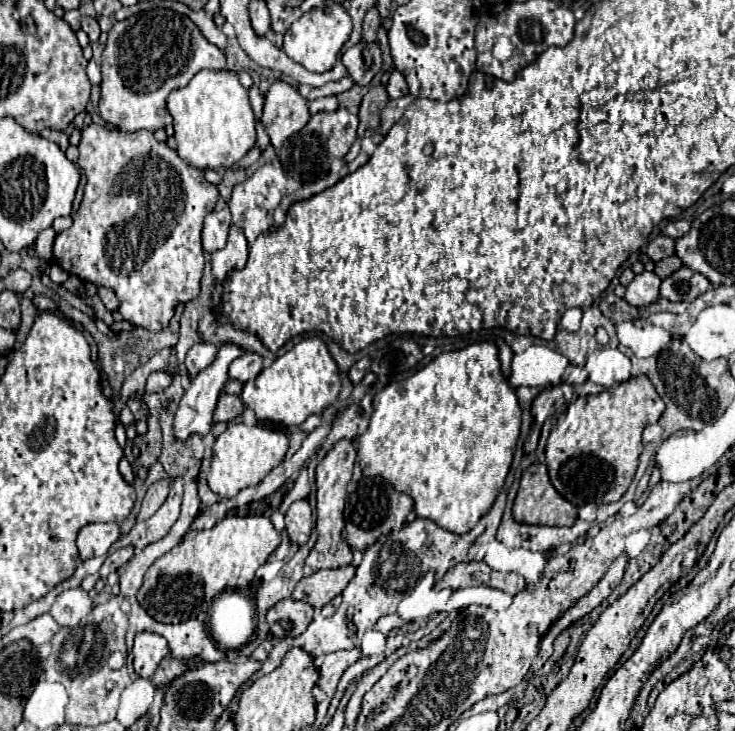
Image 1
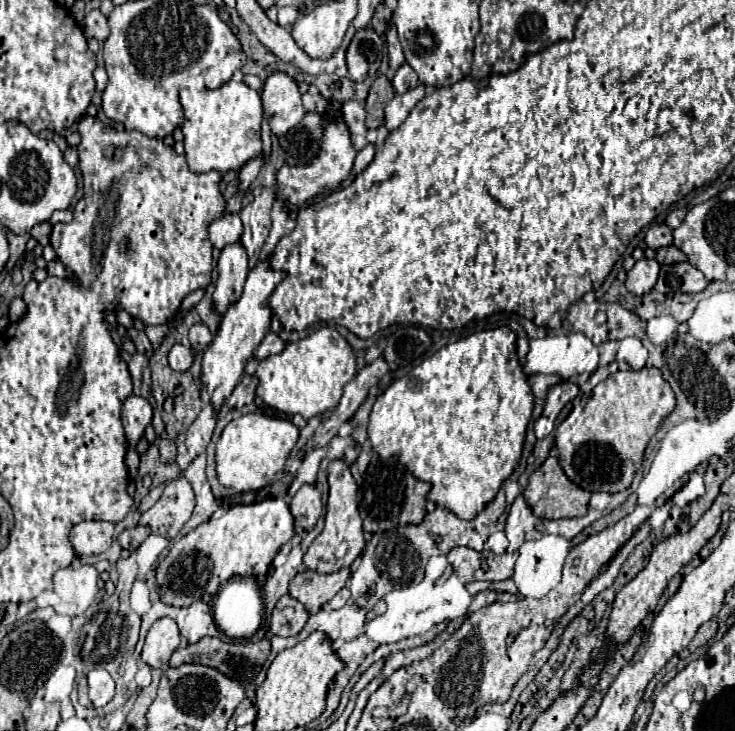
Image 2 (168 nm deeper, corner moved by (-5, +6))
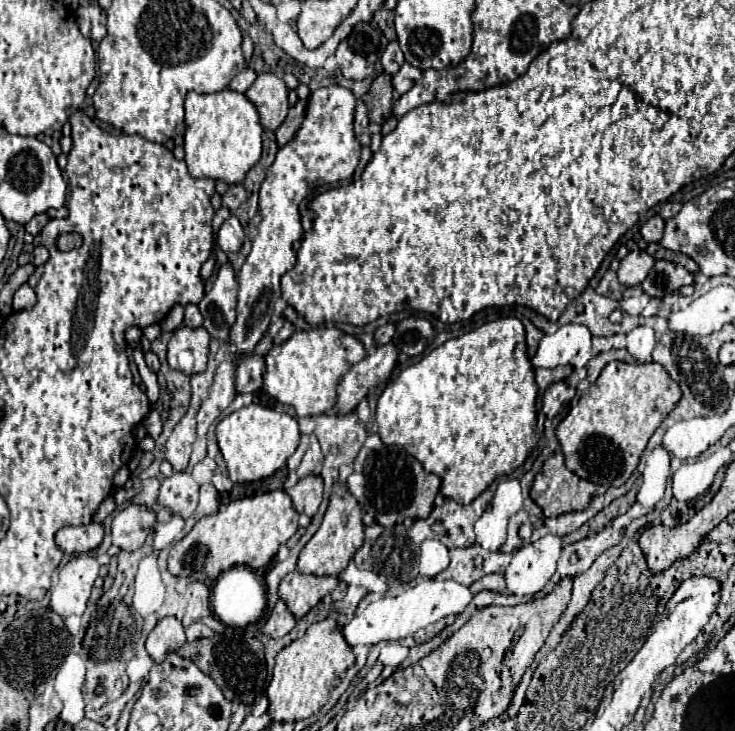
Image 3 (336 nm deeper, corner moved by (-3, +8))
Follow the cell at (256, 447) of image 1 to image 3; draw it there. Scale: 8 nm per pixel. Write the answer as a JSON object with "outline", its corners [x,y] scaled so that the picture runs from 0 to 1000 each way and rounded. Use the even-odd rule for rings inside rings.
{"outline":[[[340,551],[327,562],[305,570],[294,584],[294,598],[310,639],[310,653],[318,661],[337,661],[367,653],[389,633],[389,628],[408,606],[405,576],[397,568],[348,551]]]}

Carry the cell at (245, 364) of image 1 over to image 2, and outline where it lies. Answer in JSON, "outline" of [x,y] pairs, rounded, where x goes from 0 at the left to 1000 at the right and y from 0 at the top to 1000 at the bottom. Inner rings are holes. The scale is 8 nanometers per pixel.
{"outline":[[[365,456],[365,458],[356,464],[356,469],[348,475],[348,480],[346,480],[346,491],[348,491],[348,494],[359,494],[359,491],[365,491],[367,486],[381,483],[381,480],[384,480],[381,472],[384,472],[384,477],[389,475],[378,458]]]}

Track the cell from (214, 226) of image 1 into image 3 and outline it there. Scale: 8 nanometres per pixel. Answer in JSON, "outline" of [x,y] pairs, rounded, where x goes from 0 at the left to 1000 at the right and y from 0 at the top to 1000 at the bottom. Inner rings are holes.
{"outline":[[[313,294],[313,300],[305,302],[305,308],[299,311],[297,316],[297,327],[294,327],[294,335],[305,343],[305,346],[321,346],[327,338],[329,338],[329,330],[332,330],[332,313],[327,308],[327,302]]]}

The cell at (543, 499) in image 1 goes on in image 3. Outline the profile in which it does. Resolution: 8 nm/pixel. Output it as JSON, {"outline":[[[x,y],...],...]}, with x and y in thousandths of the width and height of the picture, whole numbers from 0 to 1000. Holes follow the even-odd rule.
{"outline":[[[754,620],[743,628],[737,644],[727,653],[721,680],[737,694],[743,707],[759,707],[776,699],[792,699],[800,694],[811,674],[811,663],[789,655],[770,642],[767,622]]]}

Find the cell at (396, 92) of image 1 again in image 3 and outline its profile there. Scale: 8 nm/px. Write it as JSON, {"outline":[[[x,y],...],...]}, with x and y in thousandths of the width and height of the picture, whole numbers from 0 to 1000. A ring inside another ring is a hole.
{"outline":[[[550,86],[550,89],[544,92],[544,97],[533,105],[533,116],[536,116],[536,122],[547,130],[547,127],[558,124],[561,116],[563,116],[571,105],[574,105],[574,97],[571,97],[569,92],[561,92],[558,86]]]}

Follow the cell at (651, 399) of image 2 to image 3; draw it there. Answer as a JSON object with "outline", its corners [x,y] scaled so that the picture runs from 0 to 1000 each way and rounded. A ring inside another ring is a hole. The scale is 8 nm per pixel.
{"outline":[[[827,497],[811,524],[800,529],[786,553],[756,584],[770,639],[805,661],[844,666],[863,647],[882,601],[920,557],[925,543],[925,527],[898,497]]]}

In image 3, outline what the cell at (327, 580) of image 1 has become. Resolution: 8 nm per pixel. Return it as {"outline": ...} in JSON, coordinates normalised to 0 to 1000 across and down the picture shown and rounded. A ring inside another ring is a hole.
{"outline":[[[405,781],[392,784],[378,803],[381,819],[389,825],[395,839],[408,847],[414,844],[441,814],[452,811],[460,800],[457,789],[411,787]]]}

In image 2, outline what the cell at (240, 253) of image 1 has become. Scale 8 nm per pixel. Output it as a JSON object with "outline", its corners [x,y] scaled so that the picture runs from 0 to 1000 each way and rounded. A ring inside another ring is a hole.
{"outline":[[[329,332],[305,338],[297,352],[297,387],[288,404],[294,428],[302,431],[313,415],[327,409],[335,379],[337,379],[337,349]]]}

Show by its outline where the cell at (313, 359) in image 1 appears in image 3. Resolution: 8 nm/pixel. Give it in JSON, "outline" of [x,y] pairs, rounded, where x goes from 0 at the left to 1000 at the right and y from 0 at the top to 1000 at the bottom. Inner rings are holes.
{"outline":[[[427,447],[422,453],[403,453],[395,464],[373,472],[362,486],[359,532],[381,551],[397,554],[405,570],[438,568],[457,554],[457,529],[476,502],[498,488],[493,466],[482,458],[465,456],[457,447]]]}

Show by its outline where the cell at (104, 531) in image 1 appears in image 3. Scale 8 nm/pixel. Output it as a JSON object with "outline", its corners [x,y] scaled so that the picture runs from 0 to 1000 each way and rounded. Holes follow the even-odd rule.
{"outline":[[[139,715],[84,721],[76,729],[76,746],[87,756],[120,756],[139,743],[139,735],[141,735]]]}

